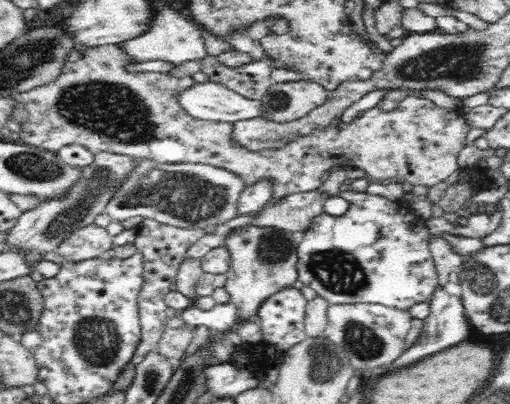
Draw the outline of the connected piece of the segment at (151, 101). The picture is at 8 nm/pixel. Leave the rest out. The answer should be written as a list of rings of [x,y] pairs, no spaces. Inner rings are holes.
[[[113,44],[89,47],[78,61],[65,63],[60,77],[48,85],[29,89],[26,93],[29,121],[21,125],[20,143],[53,152],[65,145],[80,144],[94,155],[107,151],[132,158],[150,158],[160,164],[212,165],[233,173],[244,188],[258,181],[267,181],[271,185],[272,199],[314,191],[321,184],[318,179],[323,173],[342,164],[364,169],[375,181],[391,178],[429,188],[454,175],[461,168],[458,157],[468,145],[468,131],[471,126],[463,117],[463,109],[449,110],[429,99],[409,96],[400,99],[392,113],[382,115],[382,109],[374,106],[365,110],[358,119],[344,122],[341,116],[334,117],[328,125],[318,126],[309,134],[299,134],[274,148],[253,150],[234,140],[234,124],[195,119],[182,108],[178,97],[190,86],[196,85],[192,76],[176,77],[170,72],[158,71],[128,71],[128,67],[136,65],[136,62],[136,57],[130,56],[122,44]],[[382,117],[388,117],[386,125],[428,125],[428,129],[384,127]]]

